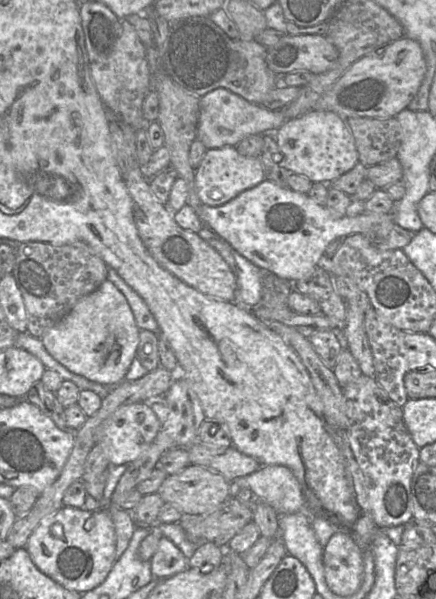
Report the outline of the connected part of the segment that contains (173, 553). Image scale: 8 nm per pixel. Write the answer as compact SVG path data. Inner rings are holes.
M165 536L159 540L150 562L155 580L165 580L190 568L184 554Z

